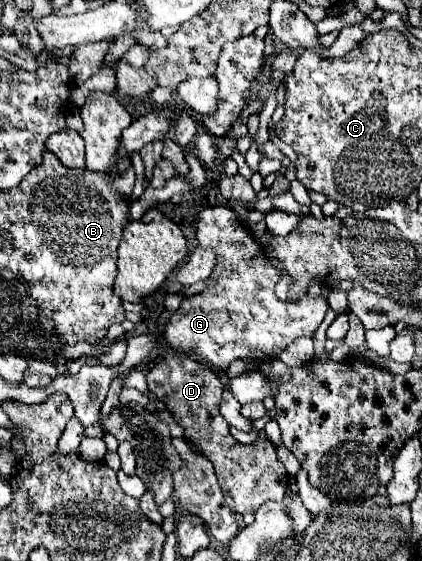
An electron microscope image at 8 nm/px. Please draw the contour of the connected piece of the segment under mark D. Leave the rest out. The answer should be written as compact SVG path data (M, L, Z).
M168 352L152 362L146 372L146 380L150 392L154 392L166 404L176 424L182 426L184 438L196 446L198 452L210 458L224 494L224 502L234 512L254 514L264 502L280 500L284 496L290 476L284 464L278 460L276 446L268 438L258 438L252 444L240 444L232 438L230 426L220 414L224 386L210 366L202 362L196 364L196 360L184 356L182 352Z

